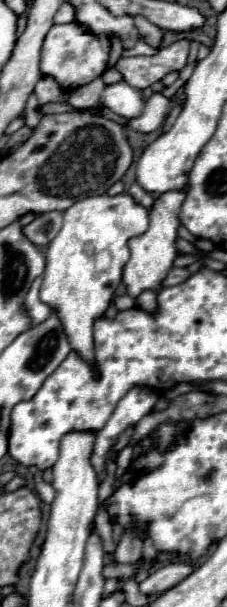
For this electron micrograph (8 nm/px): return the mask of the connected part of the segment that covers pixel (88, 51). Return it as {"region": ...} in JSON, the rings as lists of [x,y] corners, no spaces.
{"region":[[[76,23],[52,25],[42,45],[40,71],[42,75],[54,77],[62,89],[74,91],[90,83],[104,71],[108,61],[108,51],[110,51],[110,41],[106,37],[92,37],[88,29],[84,29],[82,25],[76,25]]]}

